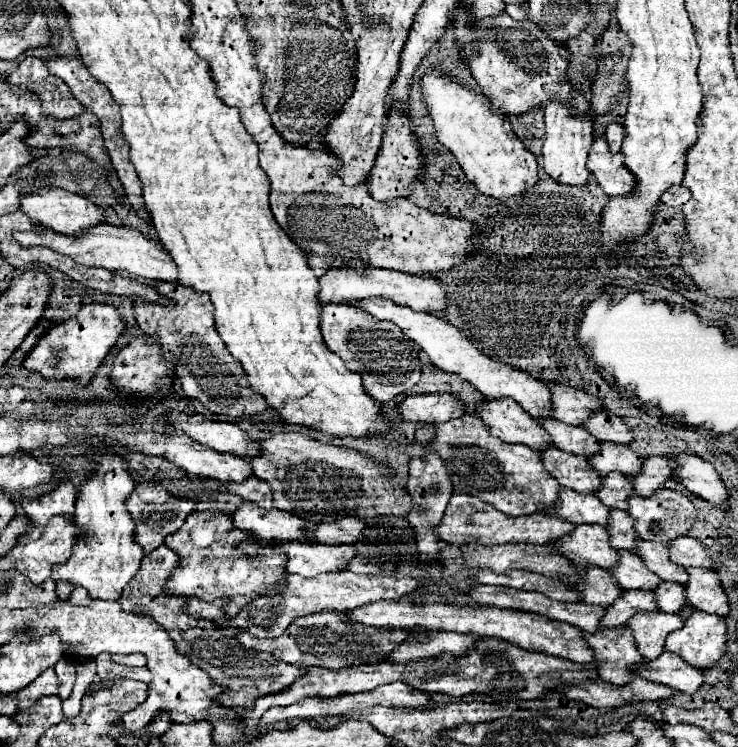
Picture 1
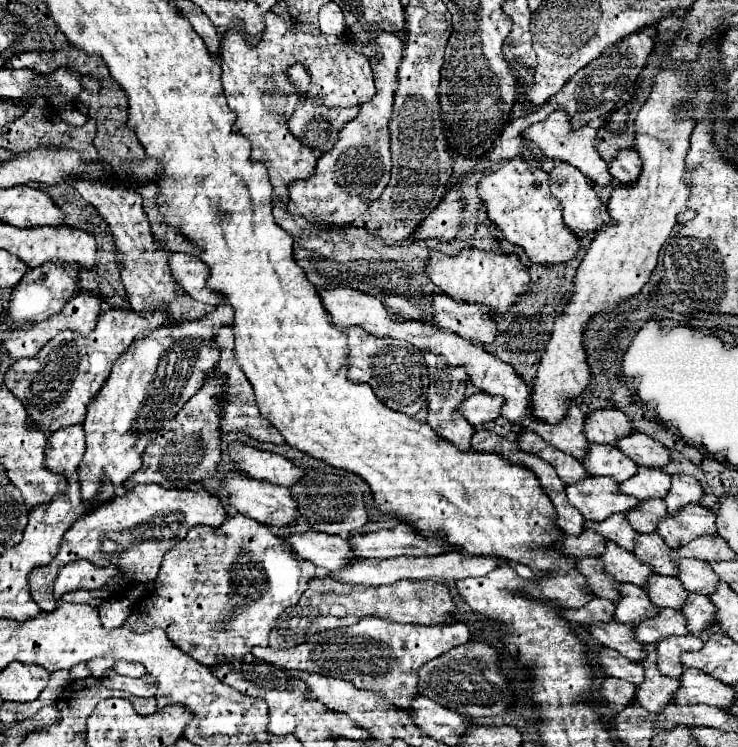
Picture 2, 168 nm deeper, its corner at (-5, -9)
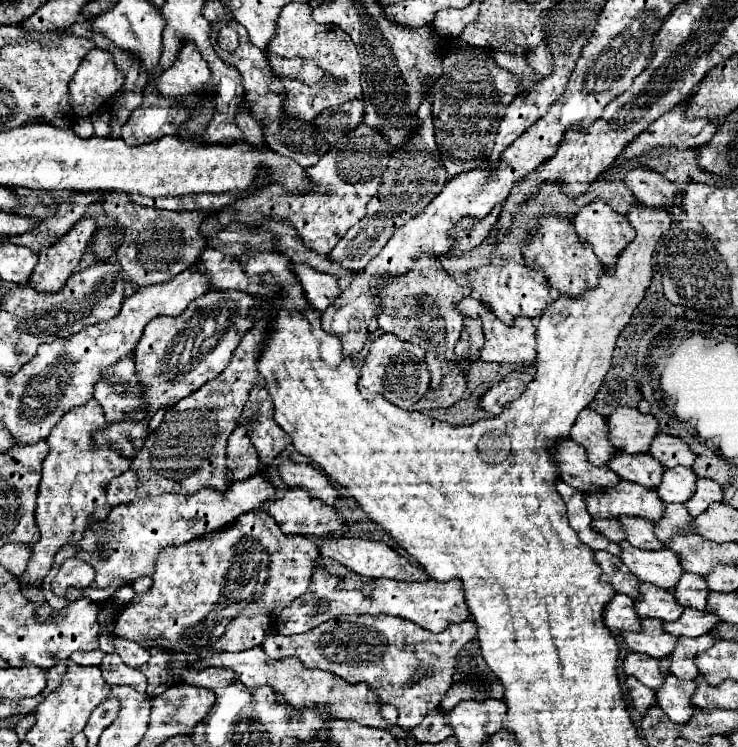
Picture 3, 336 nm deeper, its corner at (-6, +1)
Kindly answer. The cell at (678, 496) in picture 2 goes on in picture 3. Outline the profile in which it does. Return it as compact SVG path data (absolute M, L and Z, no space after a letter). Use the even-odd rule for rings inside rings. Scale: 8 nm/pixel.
M698 477L698 481L696 481L696 493L684 503L684 507L688 509L688 513L692 517L696 517L698 513L702 513L714 501L722 501L722 489L720 489L720 485L716 481L712 481L712 479Z

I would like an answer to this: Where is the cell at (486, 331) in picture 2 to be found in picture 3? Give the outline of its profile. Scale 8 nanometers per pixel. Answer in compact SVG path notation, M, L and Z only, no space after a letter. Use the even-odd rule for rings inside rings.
M464 297L460 303L456 303L456 309L464 317L476 317L482 323L484 329L484 347L480 349L480 357L484 361L496 361L496 363L522 363L530 365L536 361L536 319L518 317L514 325L504 325L488 307L484 307L474 297Z

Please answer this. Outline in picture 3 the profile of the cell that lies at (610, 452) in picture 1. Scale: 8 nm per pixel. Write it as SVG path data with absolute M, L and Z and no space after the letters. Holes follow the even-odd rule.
M690 467L664 469L660 485L654 489L666 503L684 503L696 489L696 473Z

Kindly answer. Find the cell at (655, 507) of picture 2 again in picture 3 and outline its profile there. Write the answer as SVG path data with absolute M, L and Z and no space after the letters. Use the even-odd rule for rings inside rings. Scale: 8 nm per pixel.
M666 503L664 517L660 521L654 521L654 533L656 533L656 537L662 543L666 543L672 535L676 535L680 531L686 531L686 527L690 525L690 521L692 521L692 517L684 509L684 505L680 505L680 503L668 505Z

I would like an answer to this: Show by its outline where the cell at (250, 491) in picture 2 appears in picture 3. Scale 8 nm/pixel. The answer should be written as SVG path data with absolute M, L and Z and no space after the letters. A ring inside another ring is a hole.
M296 487L286 489L284 497L270 501L268 513L284 533L296 535L338 535L344 523L332 507Z

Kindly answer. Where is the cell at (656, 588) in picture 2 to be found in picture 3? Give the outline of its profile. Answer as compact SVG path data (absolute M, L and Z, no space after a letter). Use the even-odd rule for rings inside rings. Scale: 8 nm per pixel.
M682 573L676 591L672 591L672 595L676 597L676 603L680 603L682 607L692 607L698 611L706 609L706 595L708 595L708 585L706 581L696 575L696 573Z

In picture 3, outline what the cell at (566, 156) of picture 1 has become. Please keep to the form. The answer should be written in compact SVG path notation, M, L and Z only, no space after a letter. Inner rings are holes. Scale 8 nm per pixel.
M598 197L578 209L574 215L574 227L580 241L590 243L596 257L608 267L612 267L626 243L634 239L634 229L628 219Z

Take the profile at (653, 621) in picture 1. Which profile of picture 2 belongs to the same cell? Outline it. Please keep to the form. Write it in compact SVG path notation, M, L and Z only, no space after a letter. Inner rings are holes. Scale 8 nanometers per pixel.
M685 635L685 637L671 637L663 639L663 643L657 645L659 653L659 671L667 677L679 679L683 675L683 663L681 663L681 653L683 651L699 651L703 647L703 641L695 635Z

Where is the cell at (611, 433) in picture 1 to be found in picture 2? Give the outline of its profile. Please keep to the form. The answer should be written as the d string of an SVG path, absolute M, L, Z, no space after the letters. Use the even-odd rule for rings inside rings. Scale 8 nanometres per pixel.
M631 433L627 439L621 439L617 449L623 449L625 455L635 459L641 467L661 469L669 463L669 449L643 433Z

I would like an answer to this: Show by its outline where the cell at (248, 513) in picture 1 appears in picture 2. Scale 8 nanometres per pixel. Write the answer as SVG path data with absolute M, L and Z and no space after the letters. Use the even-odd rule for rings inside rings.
M307 531L289 537L287 543L291 545L291 551L295 555L313 561L321 569L339 571L353 561L351 543L347 539L341 539L339 535Z

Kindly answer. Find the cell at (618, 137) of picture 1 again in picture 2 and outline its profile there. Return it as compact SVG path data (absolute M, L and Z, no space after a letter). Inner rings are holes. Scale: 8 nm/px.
M627 149L627 151L619 151L617 159L611 163L609 171L611 175L623 183L623 185L631 185L639 179L639 169L641 169L641 157L637 155L637 151Z

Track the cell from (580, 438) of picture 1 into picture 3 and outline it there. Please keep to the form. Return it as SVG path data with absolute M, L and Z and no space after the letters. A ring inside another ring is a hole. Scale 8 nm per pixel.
M616 451L612 455L612 459L608 461L608 467L616 475L620 475L622 479L634 481L634 483L644 485L648 489L654 489L660 483L660 477L662 477L662 471L664 471L664 467L648 453L632 457L630 453Z

